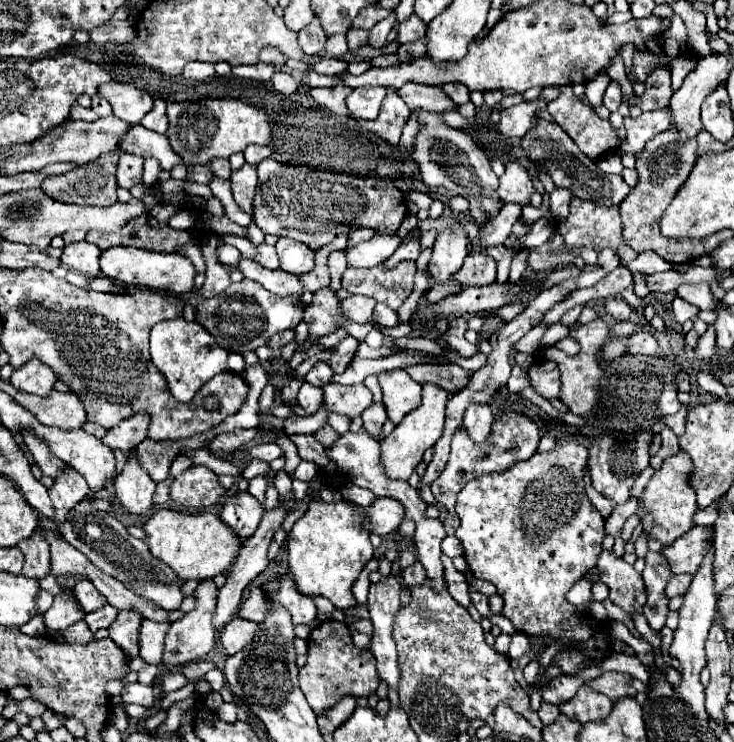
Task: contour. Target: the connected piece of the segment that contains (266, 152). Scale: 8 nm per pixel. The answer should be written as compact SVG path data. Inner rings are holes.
M250 145L250 147L244 151L244 157L246 157L246 163L250 163L250 165L258 165L262 159L270 157L270 147Z

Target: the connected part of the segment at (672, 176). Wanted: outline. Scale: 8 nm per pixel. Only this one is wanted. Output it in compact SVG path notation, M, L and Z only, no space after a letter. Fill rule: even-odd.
M668 129L664 133L658 133L652 137L644 149L636 155L636 171L638 171L638 183L634 189L630 189L630 195L626 201L620 205L620 217L623 223L623 237L626 237L626 243L636 251L654 251L668 263L692 263L700 255L712 253L716 249L716 239L704 237L704 239L672 239L664 237L660 233L660 219L664 209L670 205L686 177L690 175L694 163L698 159L696 151L696 139L686 139L680 141L678 133L674 129Z

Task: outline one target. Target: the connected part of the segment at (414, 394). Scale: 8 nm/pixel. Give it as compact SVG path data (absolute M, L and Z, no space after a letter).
M402 369L380 373L378 383L384 393L384 407L388 419L392 419L396 425L402 421L406 413L416 409L422 401L422 385L416 383Z

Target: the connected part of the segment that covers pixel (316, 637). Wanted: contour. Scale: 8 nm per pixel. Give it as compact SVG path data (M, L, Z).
M326 621L312 629L308 637L308 661L300 669L300 689L304 691L314 713L324 713L344 695L368 697L378 689L380 677L370 649L358 649L350 641L350 631L340 621Z

